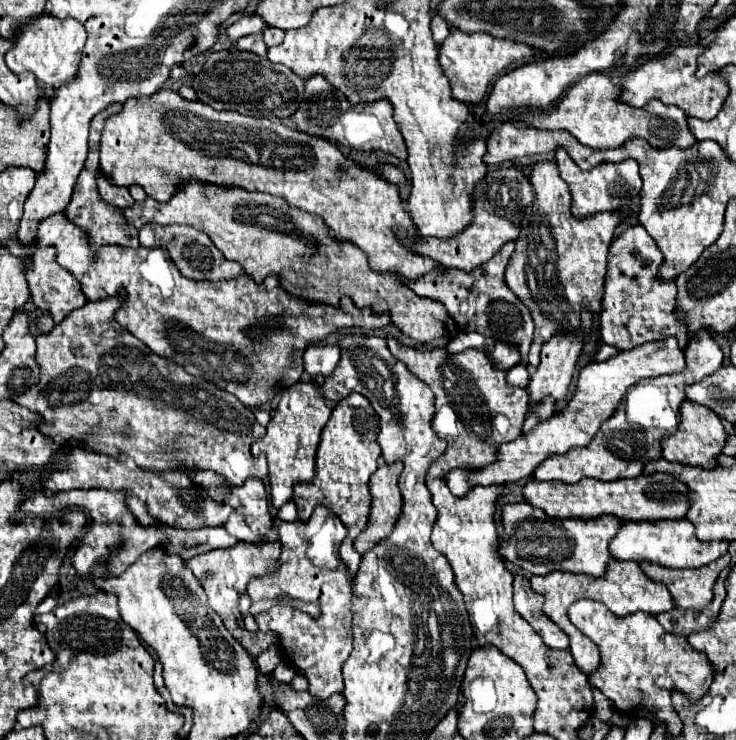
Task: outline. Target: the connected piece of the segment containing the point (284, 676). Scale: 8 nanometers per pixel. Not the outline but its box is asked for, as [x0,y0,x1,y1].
[271,662,297,684]

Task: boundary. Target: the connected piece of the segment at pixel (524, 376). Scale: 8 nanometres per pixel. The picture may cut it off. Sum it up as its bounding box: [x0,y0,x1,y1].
[507,364,529,388]

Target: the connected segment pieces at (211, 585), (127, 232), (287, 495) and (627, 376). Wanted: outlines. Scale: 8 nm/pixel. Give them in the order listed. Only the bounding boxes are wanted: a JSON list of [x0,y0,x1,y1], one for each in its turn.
[[185,542,281,654],[67,104,139,248],[251,382,331,508],[447,337,685,496]]

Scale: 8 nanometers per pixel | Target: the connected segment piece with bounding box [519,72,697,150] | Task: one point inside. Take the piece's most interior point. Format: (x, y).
(593, 112)

